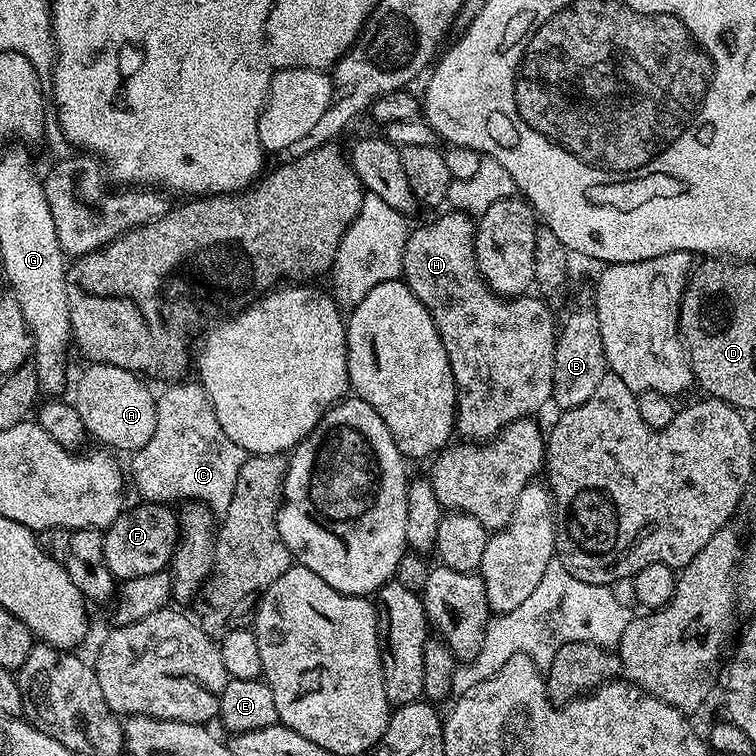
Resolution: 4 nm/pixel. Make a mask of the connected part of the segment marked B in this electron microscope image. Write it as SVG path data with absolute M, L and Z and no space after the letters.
M591 307L580 308L565 318L559 325L554 350L554 374L552 375L551 403L563 410L582 406L590 394L602 382L605 372L609 371L606 350L602 346L602 330L598 330L598 318Z

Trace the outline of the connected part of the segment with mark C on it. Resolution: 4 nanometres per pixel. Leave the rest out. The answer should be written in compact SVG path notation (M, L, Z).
M176 382L164 393L155 397L157 421L154 427L154 434L141 449L133 451L132 472L130 468L130 484L136 487L136 492L141 501L154 504L165 502L195 502L204 504L214 514L222 514L230 506L230 498L234 498L234 486L238 482L238 474L246 459L246 453L234 438L222 430L218 422L218 414L208 397L208 391L199 382L184 384Z

